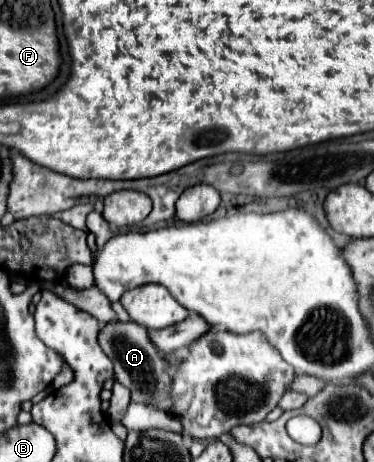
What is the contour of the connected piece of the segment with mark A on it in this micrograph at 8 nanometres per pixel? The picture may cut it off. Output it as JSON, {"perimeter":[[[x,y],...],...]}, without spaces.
{"perimeter":[[[107,322],[99,330],[99,346],[113,362],[115,380],[131,390],[131,400],[141,402],[147,406],[153,406],[161,412],[171,412],[173,400],[171,400],[171,376],[167,372],[169,362],[165,360],[165,354],[155,348],[155,344],[149,340],[147,328],[135,324],[135,322]]]}

